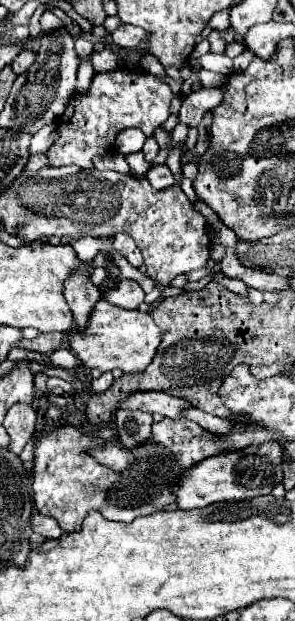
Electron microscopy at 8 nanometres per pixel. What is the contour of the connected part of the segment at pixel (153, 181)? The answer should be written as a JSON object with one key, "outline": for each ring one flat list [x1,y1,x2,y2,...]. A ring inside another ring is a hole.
{"outline":[[152,165,144,177,148,179,148,183,154,189,166,189,166,187,174,185,174,177,166,165]]}

